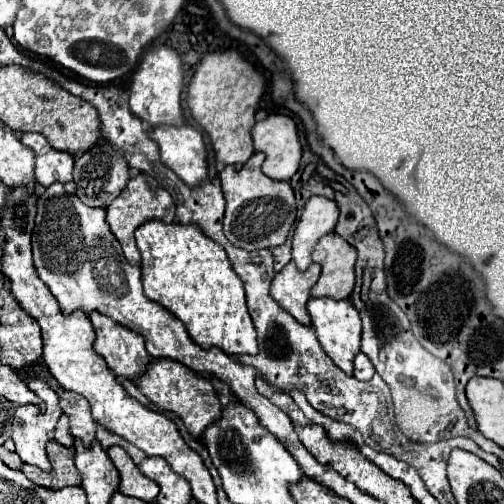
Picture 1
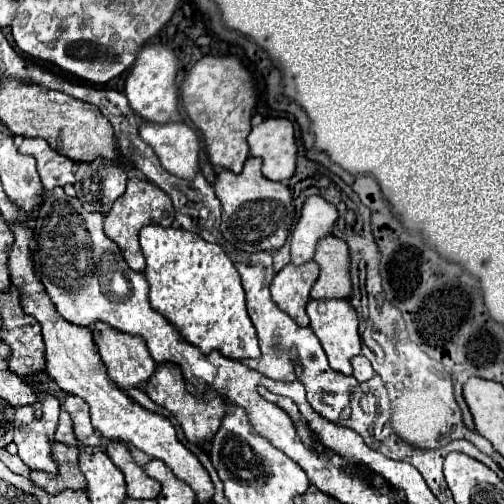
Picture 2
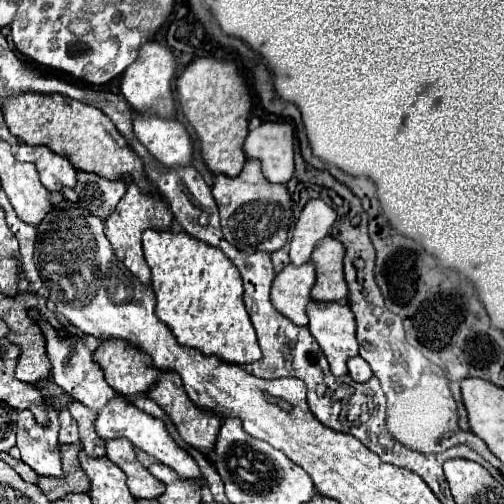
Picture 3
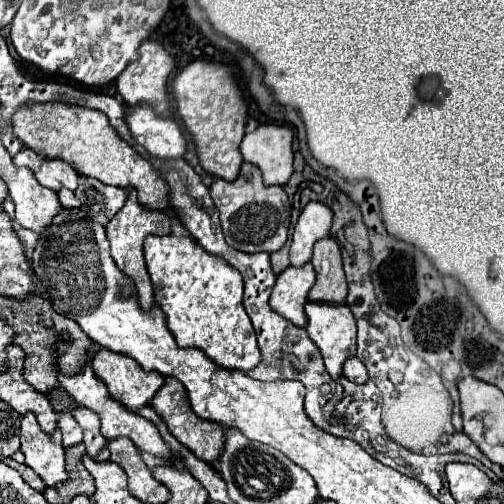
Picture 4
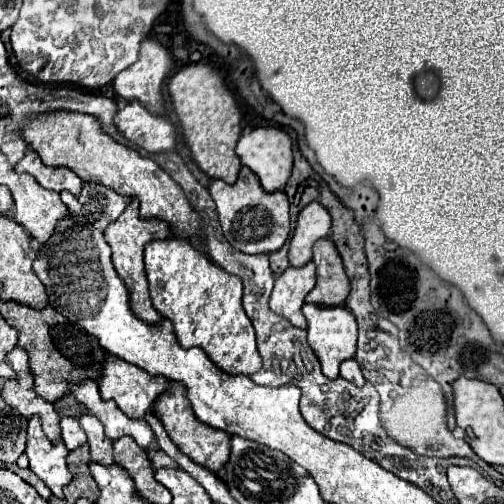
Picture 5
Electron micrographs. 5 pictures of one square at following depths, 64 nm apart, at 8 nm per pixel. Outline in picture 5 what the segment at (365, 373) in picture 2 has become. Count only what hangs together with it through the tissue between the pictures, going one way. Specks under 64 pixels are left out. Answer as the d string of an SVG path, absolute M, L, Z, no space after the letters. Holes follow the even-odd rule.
M354 358L344 360L344 362L340 364L340 376L342 376L342 378L346 378L348 382L356 384L356 386L362 386L362 384L366 382L366 380L364 380L364 374L362 374L362 368L360 368L360 364L358 364Z

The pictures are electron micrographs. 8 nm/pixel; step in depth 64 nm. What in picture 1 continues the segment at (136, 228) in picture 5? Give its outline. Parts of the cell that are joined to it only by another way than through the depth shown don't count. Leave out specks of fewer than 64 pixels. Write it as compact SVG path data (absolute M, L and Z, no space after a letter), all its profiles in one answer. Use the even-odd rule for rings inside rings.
M140 172L136 178L130 178L130 182L126 184L126 188L120 192L120 196L108 206L108 216L106 216L106 222L110 224L110 230L112 234L118 238L122 250L124 250L124 256L128 258L128 262L132 264L140 264L140 252L136 248L136 242L134 242L134 230L148 222L148 220L162 220L162 222L174 222L174 216L176 216L176 204L174 204L174 198L170 196L168 190L164 190L160 186L158 180L154 180L152 176Z

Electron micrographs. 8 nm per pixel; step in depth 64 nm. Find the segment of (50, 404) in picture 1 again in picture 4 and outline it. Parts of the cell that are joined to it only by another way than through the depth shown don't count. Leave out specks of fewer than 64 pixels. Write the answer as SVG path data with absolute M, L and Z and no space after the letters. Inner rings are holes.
M32 412L22 416L20 452L26 456L26 464L46 482L46 486L56 486L68 478L60 430L56 428L52 434L42 432Z

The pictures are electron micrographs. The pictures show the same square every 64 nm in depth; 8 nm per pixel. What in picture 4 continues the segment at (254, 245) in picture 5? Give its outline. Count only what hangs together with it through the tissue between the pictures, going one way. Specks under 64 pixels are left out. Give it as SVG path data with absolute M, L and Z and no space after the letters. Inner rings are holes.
M244 162L240 176L234 182L216 178L210 186L210 196L220 212L222 232L230 246L242 252L276 252L288 240L290 200L282 186L266 186L258 166Z

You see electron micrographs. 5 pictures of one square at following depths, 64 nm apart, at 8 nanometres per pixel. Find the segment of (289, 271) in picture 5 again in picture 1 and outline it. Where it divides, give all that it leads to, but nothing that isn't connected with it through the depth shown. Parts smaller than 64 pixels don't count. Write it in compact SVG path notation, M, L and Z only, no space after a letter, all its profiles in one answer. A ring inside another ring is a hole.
M290 262L274 276L270 286L270 296L304 326L310 326L306 302L310 300L310 290L318 282L320 272L320 264L310 264L308 270L298 270L296 264Z

